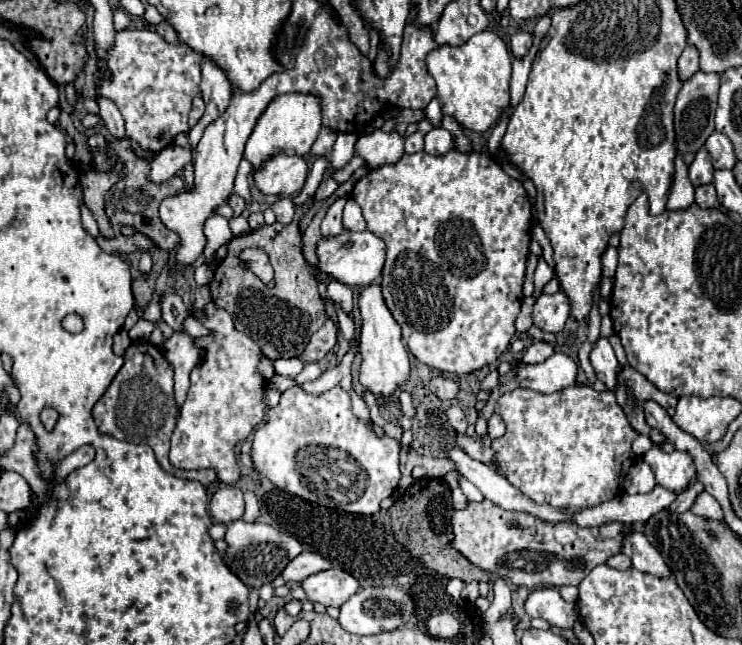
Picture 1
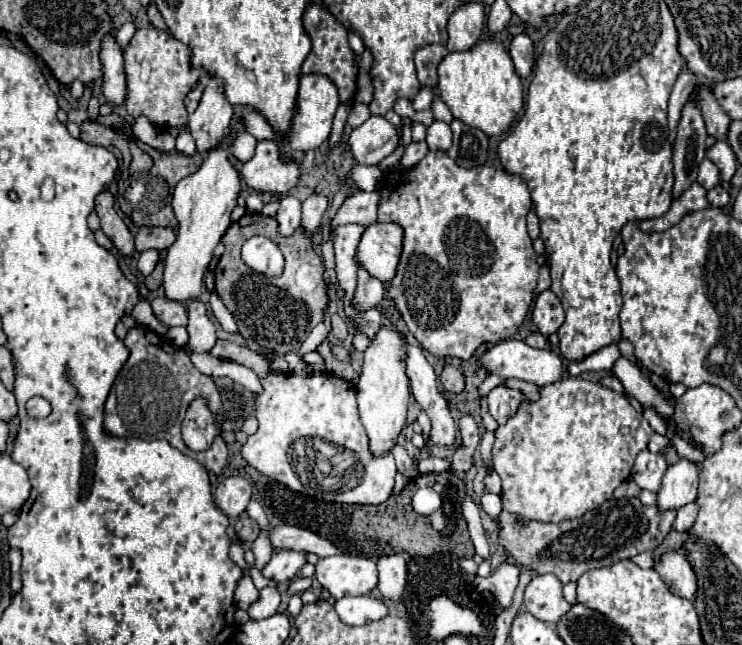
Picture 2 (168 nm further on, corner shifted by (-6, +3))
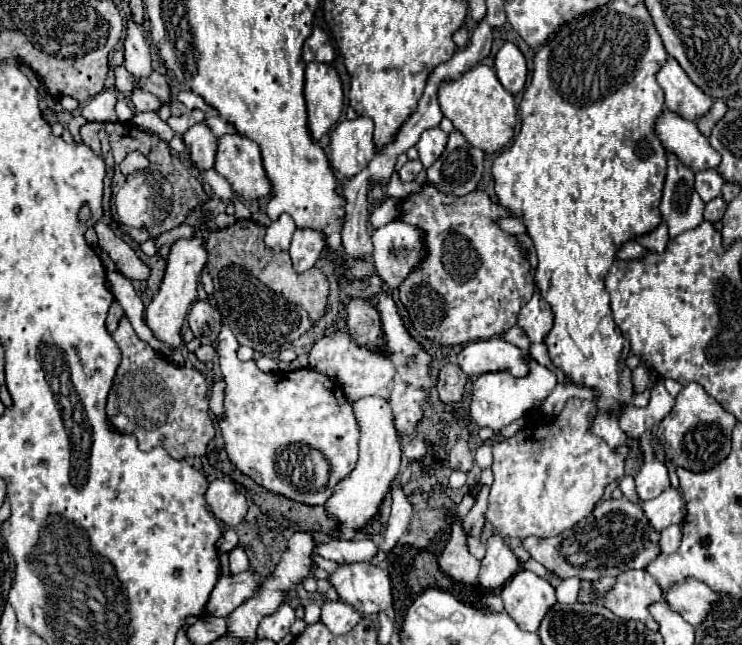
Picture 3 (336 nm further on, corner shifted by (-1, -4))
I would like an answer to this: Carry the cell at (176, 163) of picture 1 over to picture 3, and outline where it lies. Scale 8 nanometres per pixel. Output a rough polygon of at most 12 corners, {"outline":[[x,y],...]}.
{"outline":[[206,121],[192,125],[182,141],[202,169],[214,167],[218,137]]}

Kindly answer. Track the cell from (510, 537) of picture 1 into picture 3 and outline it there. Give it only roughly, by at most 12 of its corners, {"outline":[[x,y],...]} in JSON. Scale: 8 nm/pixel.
{"outline":[[604,499],[522,547],[562,581],[644,569],[660,533],[642,507]]}

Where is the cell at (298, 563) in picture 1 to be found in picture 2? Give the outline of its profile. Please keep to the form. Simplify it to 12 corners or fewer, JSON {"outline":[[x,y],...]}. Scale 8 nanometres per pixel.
{"outline":[[281,550],[261,574],[275,582],[293,580],[305,552]]}

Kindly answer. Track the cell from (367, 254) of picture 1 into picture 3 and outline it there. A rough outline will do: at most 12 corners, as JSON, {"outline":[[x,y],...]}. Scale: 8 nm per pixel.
{"outline":[[392,221],[372,233],[378,277],[392,289],[426,255],[422,231]]}

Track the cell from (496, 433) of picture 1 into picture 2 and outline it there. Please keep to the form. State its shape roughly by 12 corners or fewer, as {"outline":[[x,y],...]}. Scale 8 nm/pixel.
{"outline":[[495,386],[489,414],[505,424],[523,402],[523,392]]}

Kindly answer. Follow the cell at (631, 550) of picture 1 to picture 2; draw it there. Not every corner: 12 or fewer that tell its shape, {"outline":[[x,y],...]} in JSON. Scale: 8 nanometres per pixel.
{"outline":[[679,552],[655,570],[675,596],[695,602],[695,572]]}

